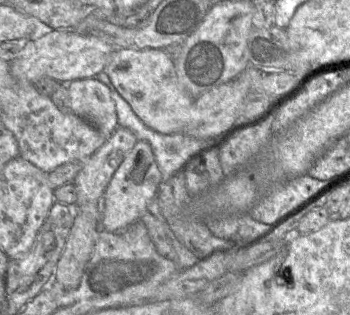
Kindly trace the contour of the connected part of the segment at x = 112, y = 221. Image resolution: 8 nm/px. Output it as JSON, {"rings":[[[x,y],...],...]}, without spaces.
{"rings":[[[139,140],[114,173],[101,203],[101,227],[107,232],[119,232],[139,220],[157,193],[163,175],[157,165],[151,145]]]}

